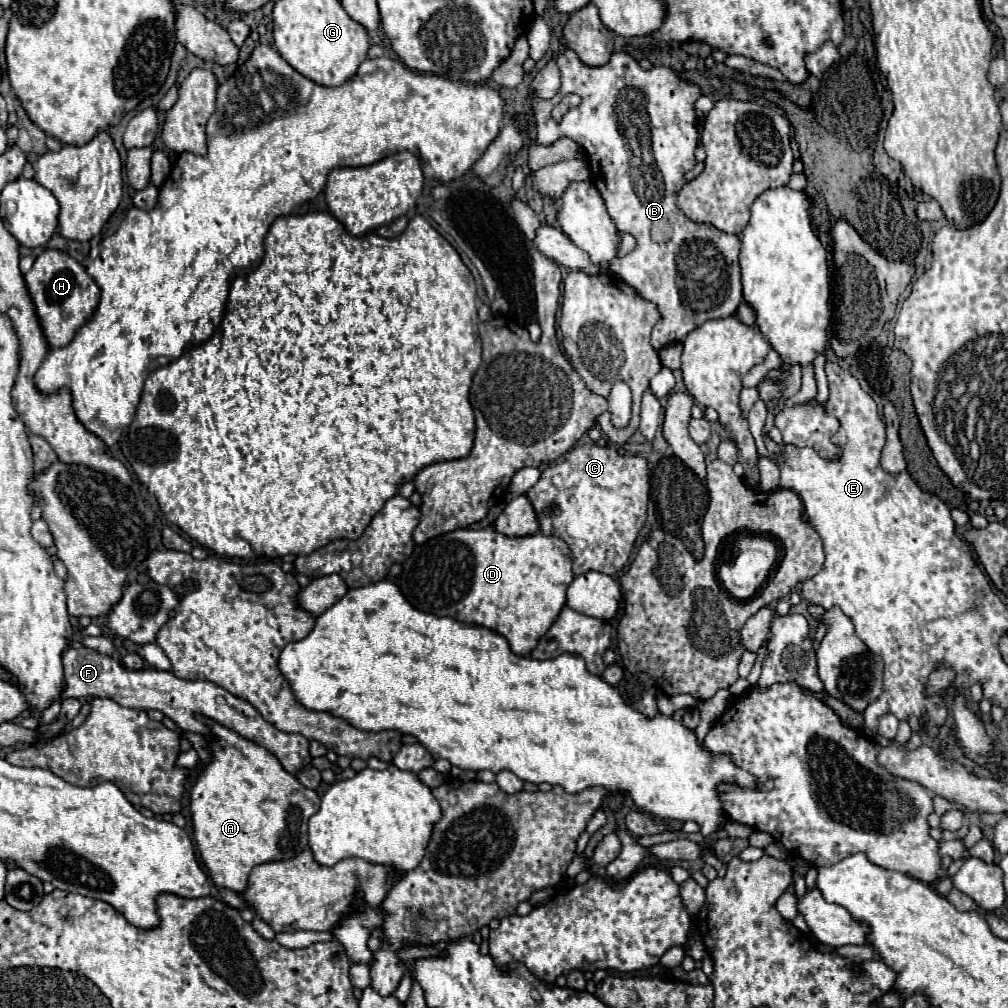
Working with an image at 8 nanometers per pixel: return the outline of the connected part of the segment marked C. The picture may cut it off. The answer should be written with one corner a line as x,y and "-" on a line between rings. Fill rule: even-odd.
593,441
573,447
565,459
549,465
541,471
541,479
525,493
531,501
543,535
555,535
563,539
573,553
573,573
583,575
587,571
601,571
615,577
629,561
639,531
647,521
649,503
649,467
641,455
623,455
617,449
597,445

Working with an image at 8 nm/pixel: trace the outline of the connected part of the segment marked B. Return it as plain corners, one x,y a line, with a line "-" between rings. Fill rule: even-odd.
565,49
555,57
555,63
561,71
559,93
553,99
541,99
535,93
531,93
529,97
537,123
537,143
549,147
563,135
579,143
589,161
591,181
605,199
605,205
609,209
609,215
613,215
617,229
623,233
631,233
637,239
635,251
631,251
627,257
617,257
611,263
611,273
621,277
643,299
651,301
657,307
661,317
651,333
653,349
659,351
665,345
683,341
693,329
709,319
733,315
743,301
739,273
739,237
723,233
713,225
695,223
681,215
681,211
677,209
677,193
685,185
683,175
695,167
693,151
697,147
699,133
695,127
697,115
693,103
701,95
701,89
681,79
669,67
653,67
645,71
637,63
637,59
627,53
613,53
609,63
603,67
587,67
579,61
575,51
-
567,93
577,93
581,97
581,105
571,109
561,123
555,123
551,119
551,107
555,107

